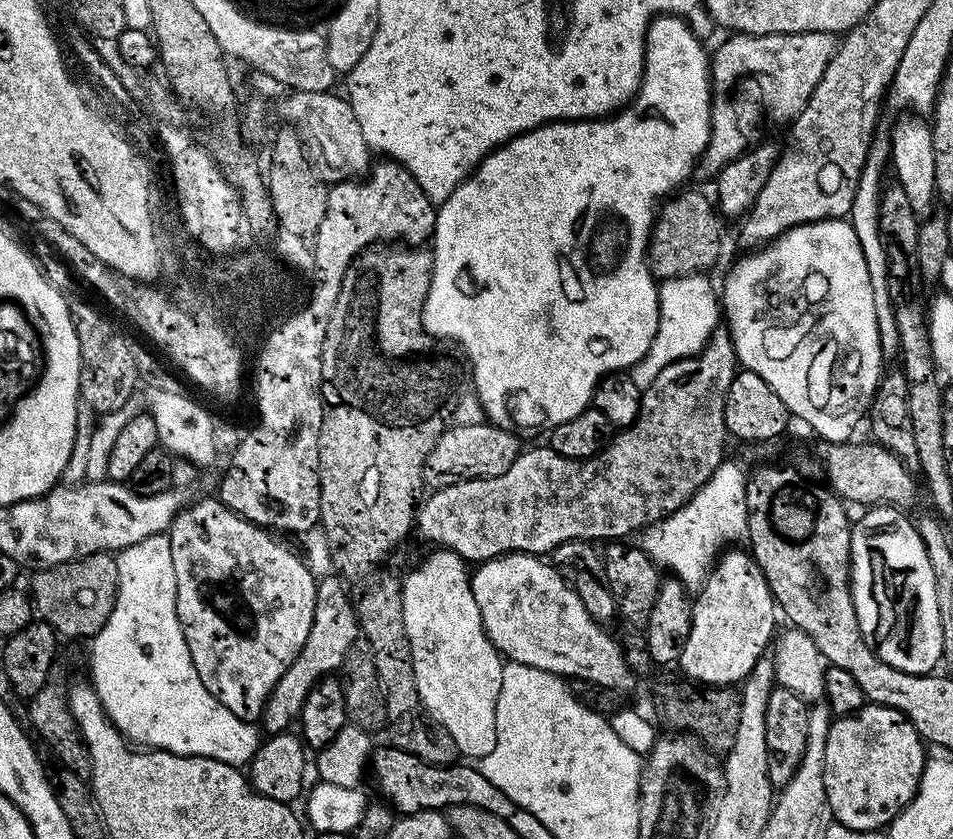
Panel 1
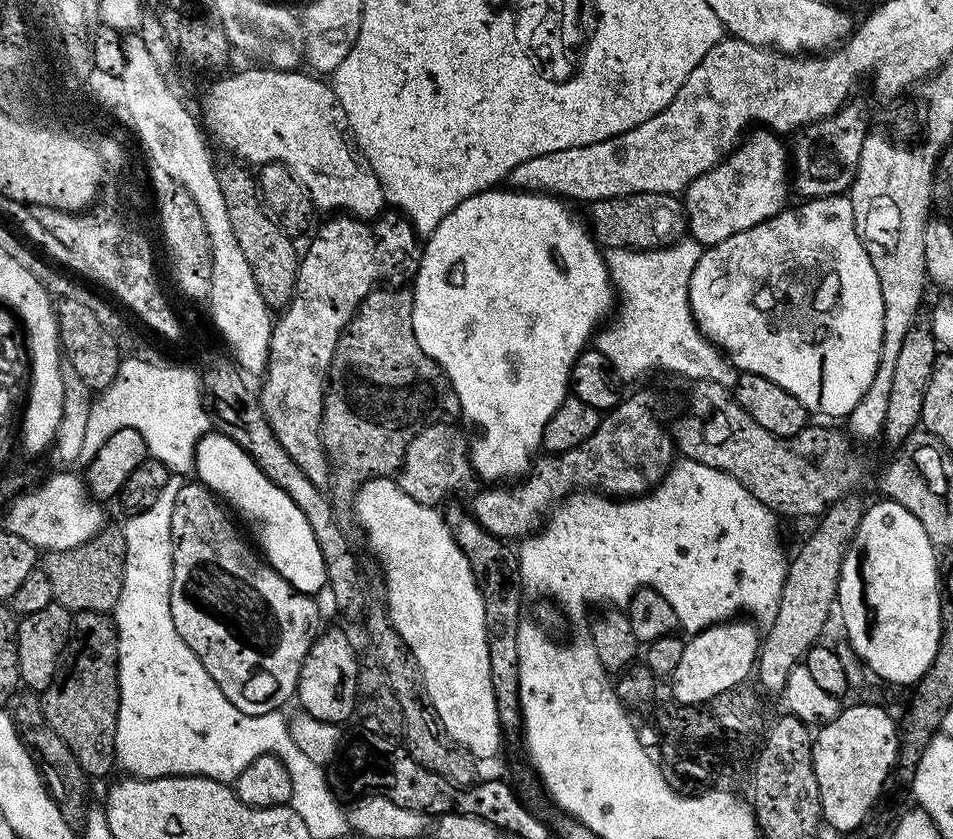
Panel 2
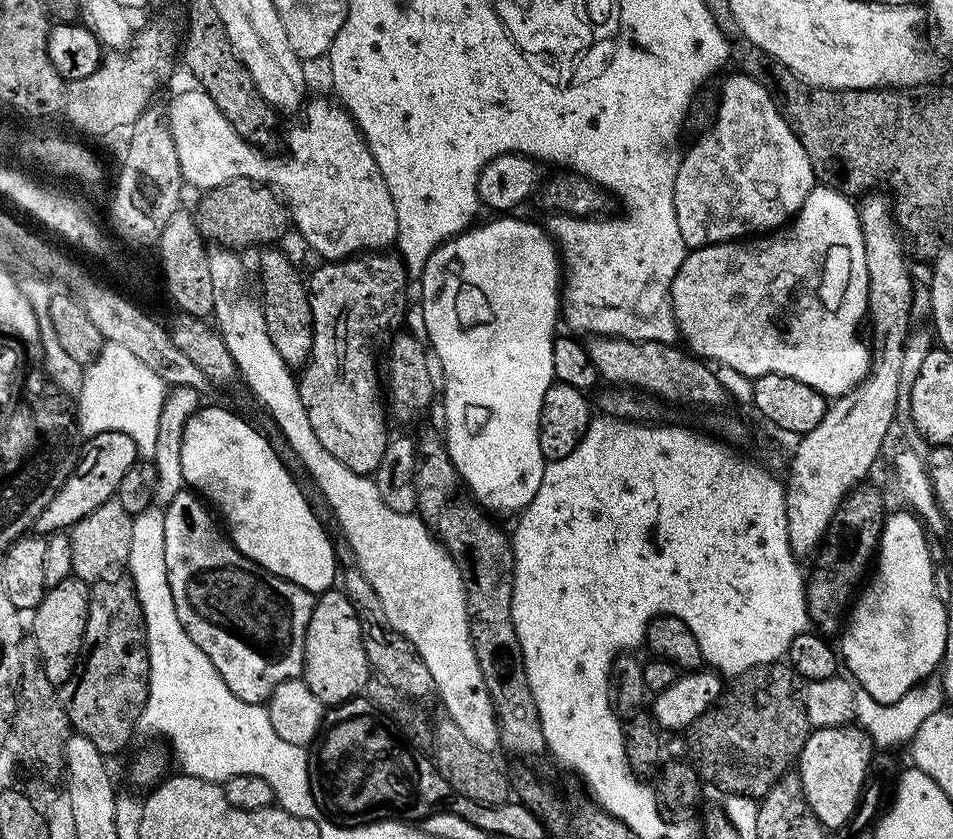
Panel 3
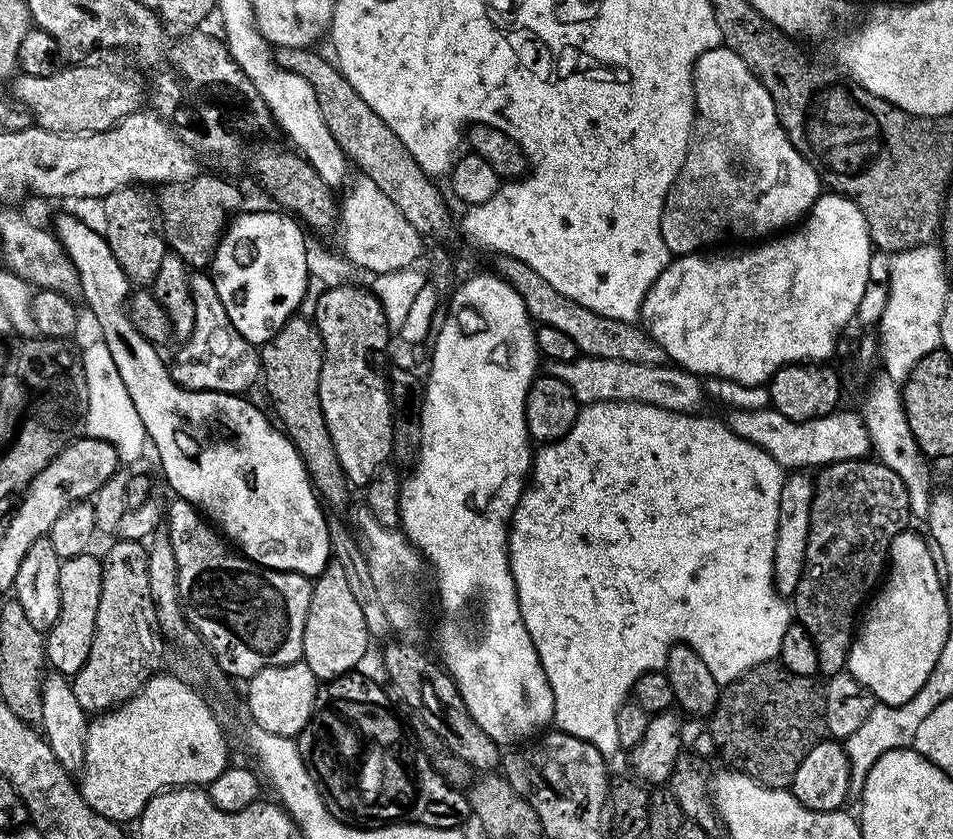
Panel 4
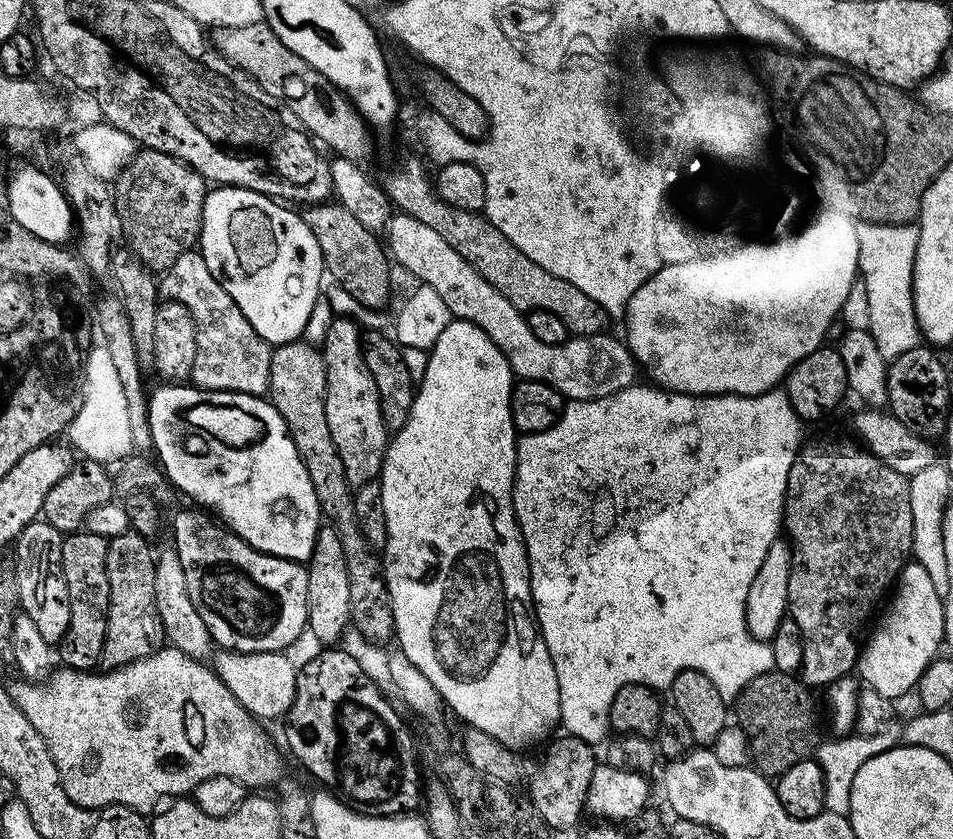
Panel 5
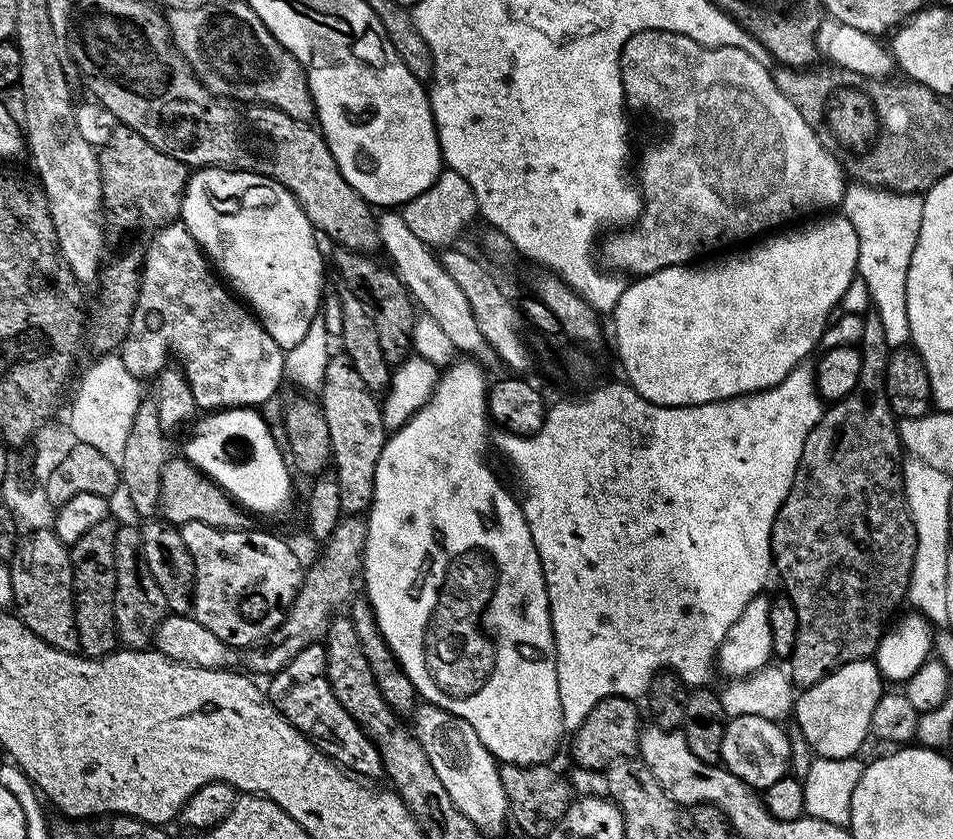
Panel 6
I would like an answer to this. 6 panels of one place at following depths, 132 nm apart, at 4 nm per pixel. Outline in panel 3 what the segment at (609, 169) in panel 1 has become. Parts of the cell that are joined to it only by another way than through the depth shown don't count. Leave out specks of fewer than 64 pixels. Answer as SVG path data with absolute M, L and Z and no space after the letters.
M504 214L492 218L489 224L477 223L467 230L443 241L433 247L432 256L426 262L419 277L420 288L424 291L424 328L428 331L427 343L437 352L445 371L442 401L445 404L446 424L442 435L448 450L448 456L454 462L456 473L462 477L469 492L476 497L477 504L489 513L519 513L538 494L538 486L542 486L542 474L546 463L540 445L540 415L542 414L542 398L546 398L546 390L556 380L554 374L554 342L558 335L556 319L562 316L562 256L553 239L543 227L531 224L528 220L515 220L515 215Z

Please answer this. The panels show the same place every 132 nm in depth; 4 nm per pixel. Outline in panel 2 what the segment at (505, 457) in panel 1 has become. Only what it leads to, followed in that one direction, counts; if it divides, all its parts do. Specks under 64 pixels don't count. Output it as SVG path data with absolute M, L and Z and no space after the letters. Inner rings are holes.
M433 422L424 425L424 429L406 446L404 461L398 473L398 483L400 489L414 502L422 502L426 506L436 508L443 505L451 492L456 492L464 483L468 476L473 475L472 461L468 459L469 437L464 436L455 428L455 423ZM450 423L450 424L448 424ZM445 499L445 500L444 500ZM444 500L444 501L443 501Z

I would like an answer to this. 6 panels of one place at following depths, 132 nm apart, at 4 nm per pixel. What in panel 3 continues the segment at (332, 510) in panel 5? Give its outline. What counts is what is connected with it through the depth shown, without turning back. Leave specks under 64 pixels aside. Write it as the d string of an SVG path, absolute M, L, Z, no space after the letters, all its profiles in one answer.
M276 246L265 247L261 252L264 253L260 256L260 288L264 291L262 307L270 342L274 342L278 354L282 354L289 368L303 369L308 359L312 357L314 346L312 311L305 277L296 264L292 265L291 258L286 253L279 252Z

